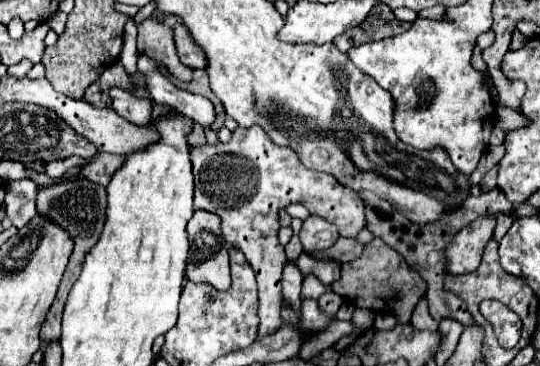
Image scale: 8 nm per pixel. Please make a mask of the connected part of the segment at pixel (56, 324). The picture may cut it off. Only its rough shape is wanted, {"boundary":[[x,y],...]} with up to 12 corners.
{"boundary":[[88,179],[38,191],[38,215],[74,241],[72,261],[42,325],[60,339],[60,321],[82,259],[106,221],[106,189]]}

